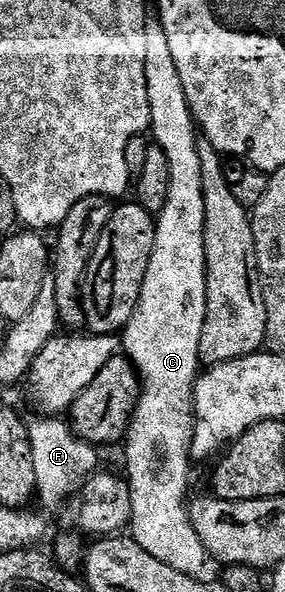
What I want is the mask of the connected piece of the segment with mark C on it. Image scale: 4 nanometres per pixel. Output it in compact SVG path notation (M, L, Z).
M150 18L146 21L146 33L144 34L144 78L148 78L148 106L150 107L150 127L149 131L154 132L152 135L153 143L158 144L164 150L164 154L168 158L168 202L164 202L164 210L157 213L156 227L158 233L154 239L154 249L152 250L152 258L148 266L148 274L144 278L144 286L140 290L140 298L136 310L132 314L132 318L127 322L124 331L120 336L120 344L124 349L125 355L129 356L131 364L138 371L140 377L140 391L138 394L138 405L134 408L134 415L130 418L130 427L126 429L124 437L124 445L126 444L126 472L125 479L130 486L132 494L132 514L130 515L129 531L132 533L132 539L140 545L144 550L148 550L148 554L152 554L152 558L160 558L160 562L164 562L168 566L172 566L172 570L180 570L180 574L188 574L189 576L198 576L201 568L208 564L208 553L206 547L200 542L200 538L196 534L196 530L190 521L190 509L188 507L188 497L190 492L190 464L192 465L192 457L190 447L194 441L194 384L200 375L200 338L204 330L204 318L206 317L206 247L204 246L204 182L202 181L202 167L200 166L200 154L198 153L198 142L200 139L199 129L194 122L194 115L188 106L188 94L184 94L184 82L180 82L180 70L176 70L176 61L172 56L172 46L169 45L168 34L162 21L157 18Z

